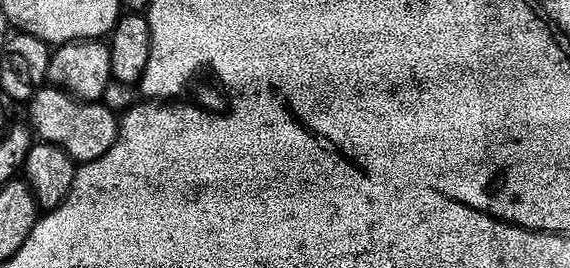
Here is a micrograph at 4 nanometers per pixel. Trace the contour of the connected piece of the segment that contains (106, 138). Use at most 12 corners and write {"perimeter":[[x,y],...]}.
{"perimeter":[[52,84],[29,101],[33,133],[71,161],[112,150],[120,116]]}

